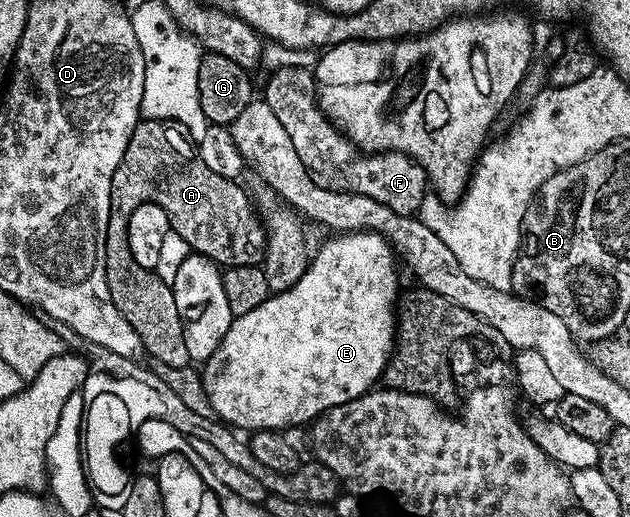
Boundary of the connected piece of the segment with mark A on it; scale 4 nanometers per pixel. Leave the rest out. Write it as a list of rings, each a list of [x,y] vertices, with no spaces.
[[[141,119],[131,134],[122,162],[115,169],[110,188],[110,219],[107,220],[109,247],[123,247],[128,220],[136,207],[156,203],[166,212],[169,229],[188,242],[191,251],[211,259],[221,267],[260,266],[264,261],[264,228],[254,209],[247,189],[239,182],[211,171],[198,152],[197,143],[176,122]]]

